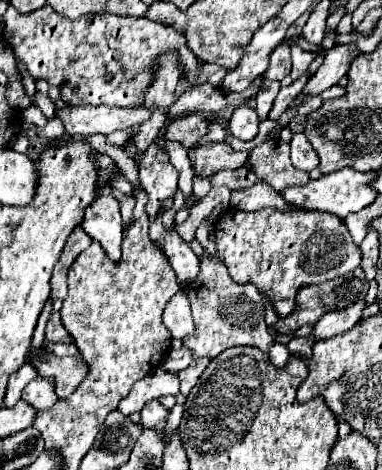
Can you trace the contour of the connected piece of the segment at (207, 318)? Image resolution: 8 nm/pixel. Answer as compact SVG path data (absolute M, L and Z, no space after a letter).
M207 252L201 254L199 262L201 262L199 274L191 278L183 288L183 294L191 304L193 320L195 320L195 332L183 338L183 346L191 350L193 358L203 358L203 356L215 358L217 354L221 354L231 346L247 344L267 352L275 366L285 366L289 358L289 350L285 344L273 342L273 336L269 334L265 324L265 306L261 302L259 290L251 284L247 286L235 284L223 262L213 260Z

